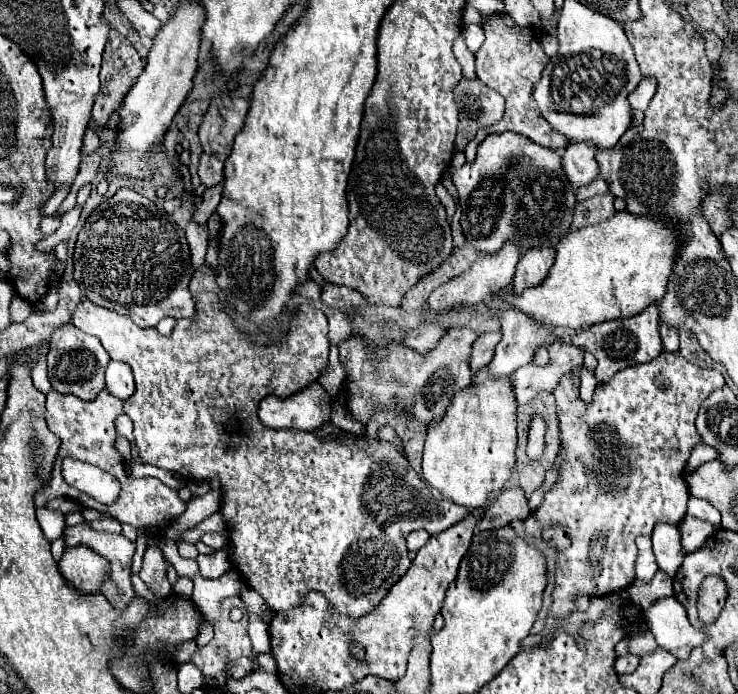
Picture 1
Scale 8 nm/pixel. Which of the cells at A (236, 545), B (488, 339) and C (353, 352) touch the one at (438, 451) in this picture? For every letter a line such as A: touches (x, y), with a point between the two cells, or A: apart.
A: touches (457, 503)
B: touches (480, 367)
C: touches (450, 399)

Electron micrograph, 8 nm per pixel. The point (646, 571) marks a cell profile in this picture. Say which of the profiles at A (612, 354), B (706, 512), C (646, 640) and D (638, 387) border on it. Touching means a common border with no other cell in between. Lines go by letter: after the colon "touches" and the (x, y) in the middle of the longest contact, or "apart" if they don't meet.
A: apart
B: apart
C: apart
D: touches (638, 552)

